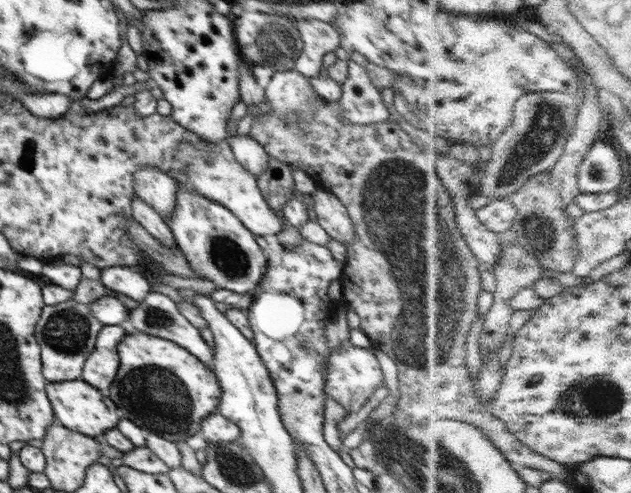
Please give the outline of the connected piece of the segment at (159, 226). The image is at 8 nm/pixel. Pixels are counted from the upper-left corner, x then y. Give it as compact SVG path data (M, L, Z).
M136 196L132 199L132 217L136 219L149 234L167 248L176 246L172 232L168 228L165 219L162 218L150 204Z

